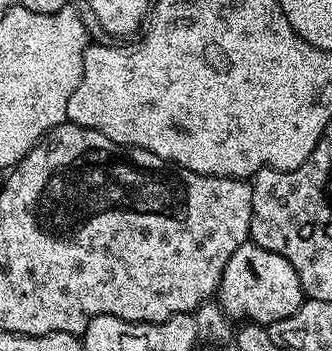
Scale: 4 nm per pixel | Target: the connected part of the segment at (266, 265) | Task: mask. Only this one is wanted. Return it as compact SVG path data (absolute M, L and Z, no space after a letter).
M252 242L239 246L239 250L231 254L215 296L234 321L266 326L275 325L295 314L295 310L299 310L299 306L307 299L299 282L299 274L295 274L295 266L291 266L287 258L271 250L263 250L263 246Z

